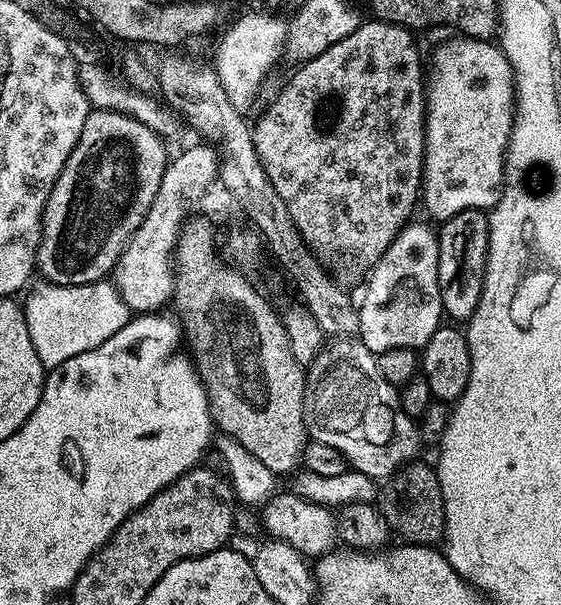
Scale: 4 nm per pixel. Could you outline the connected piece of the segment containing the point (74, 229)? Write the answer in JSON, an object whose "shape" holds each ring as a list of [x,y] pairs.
{"shape":[[[92,110],[87,113],[85,118],[85,126],[81,130],[81,138],[77,138],[77,146],[73,146],[73,150],[69,154],[69,158],[65,162],[65,166],[61,170],[61,174],[55,179],[53,190],[49,194],[49,198],[45,202],[45,210],[43,211],[43,229],[41,230],[41,242],[39,249],[35,255],[35,263],[37,272],[48,284],[96,284],[98,280],[107,280],[114,273],[118,266],[118,260],[122,256],[128,242],[133,238],[134,231],[141,226],[145,220],[145,216],[149,213],[149,208],[153,205],[153,200],[157,195],[158,187],[161,186],[162,175],[165,174],[169,163],[169,155],[167,156],[167,148],[164,137],[159,136],[149,127],[142,125],[141,122],[133,117],[126,116],[123,113],[106,112]]]}

